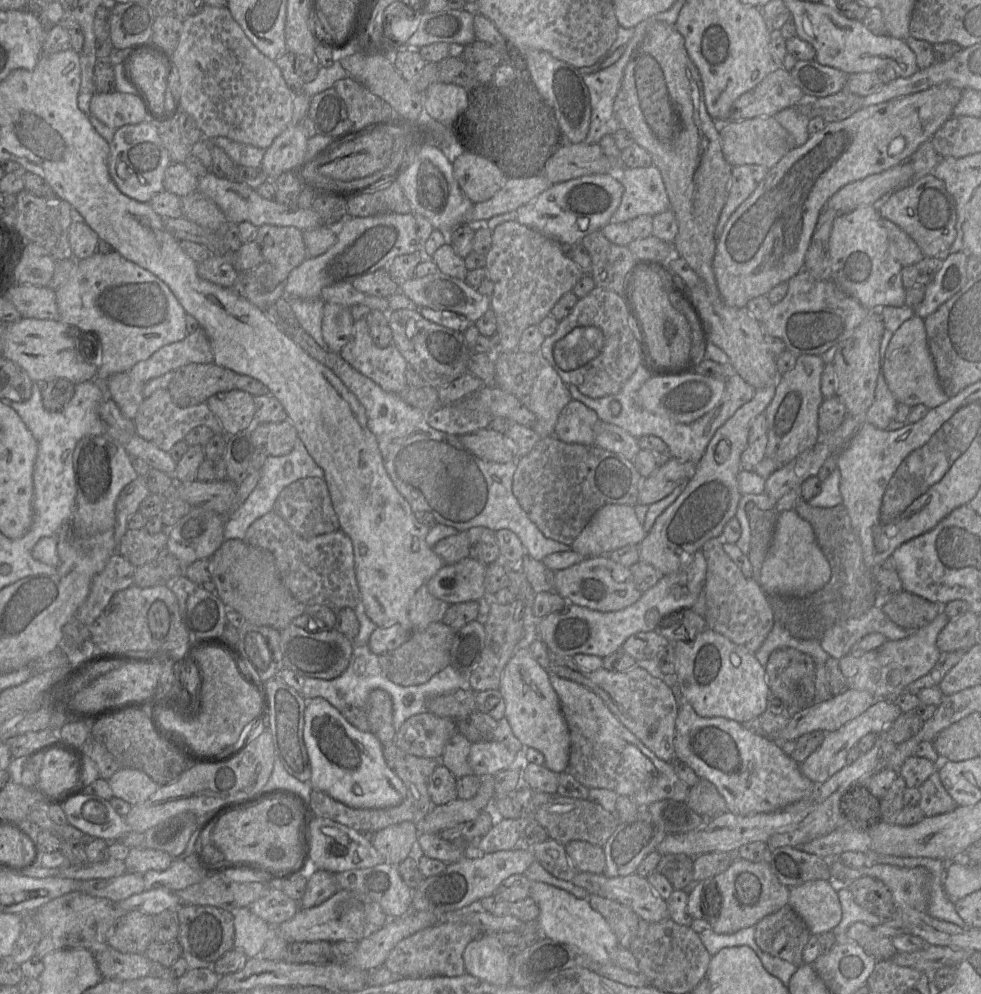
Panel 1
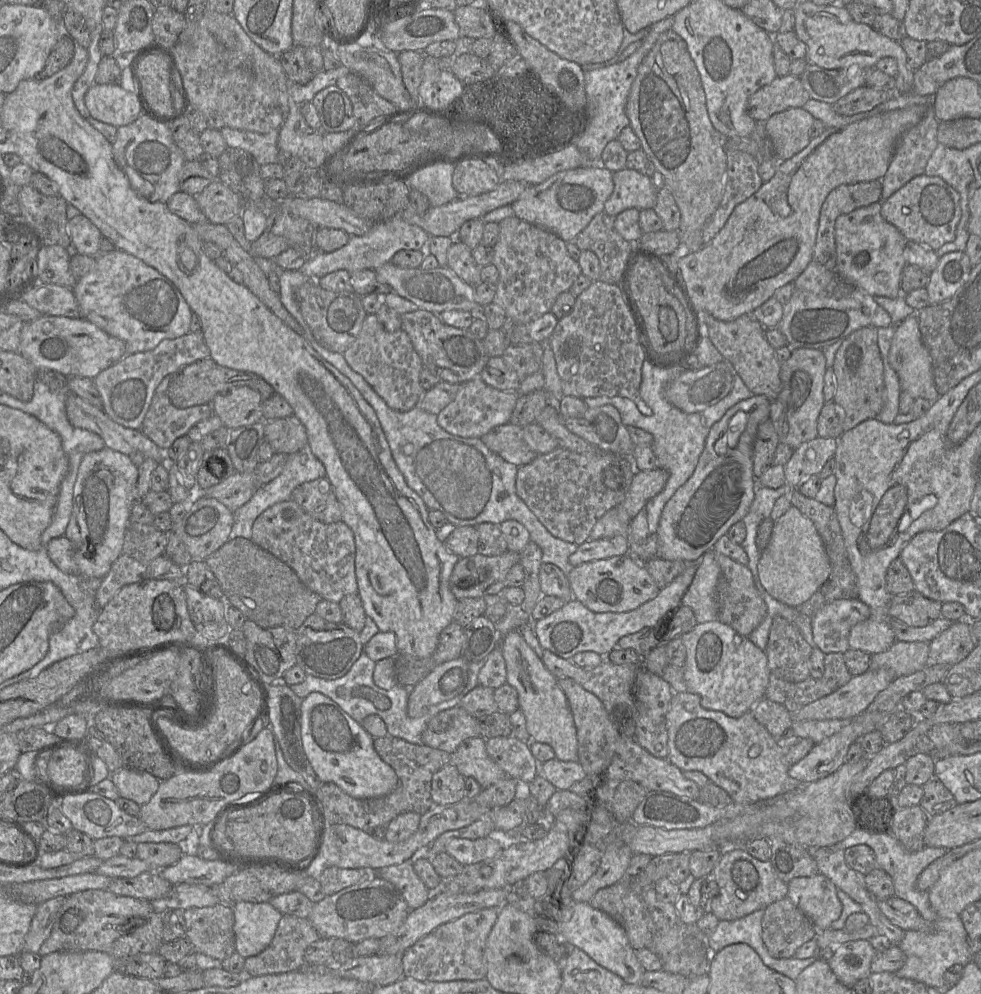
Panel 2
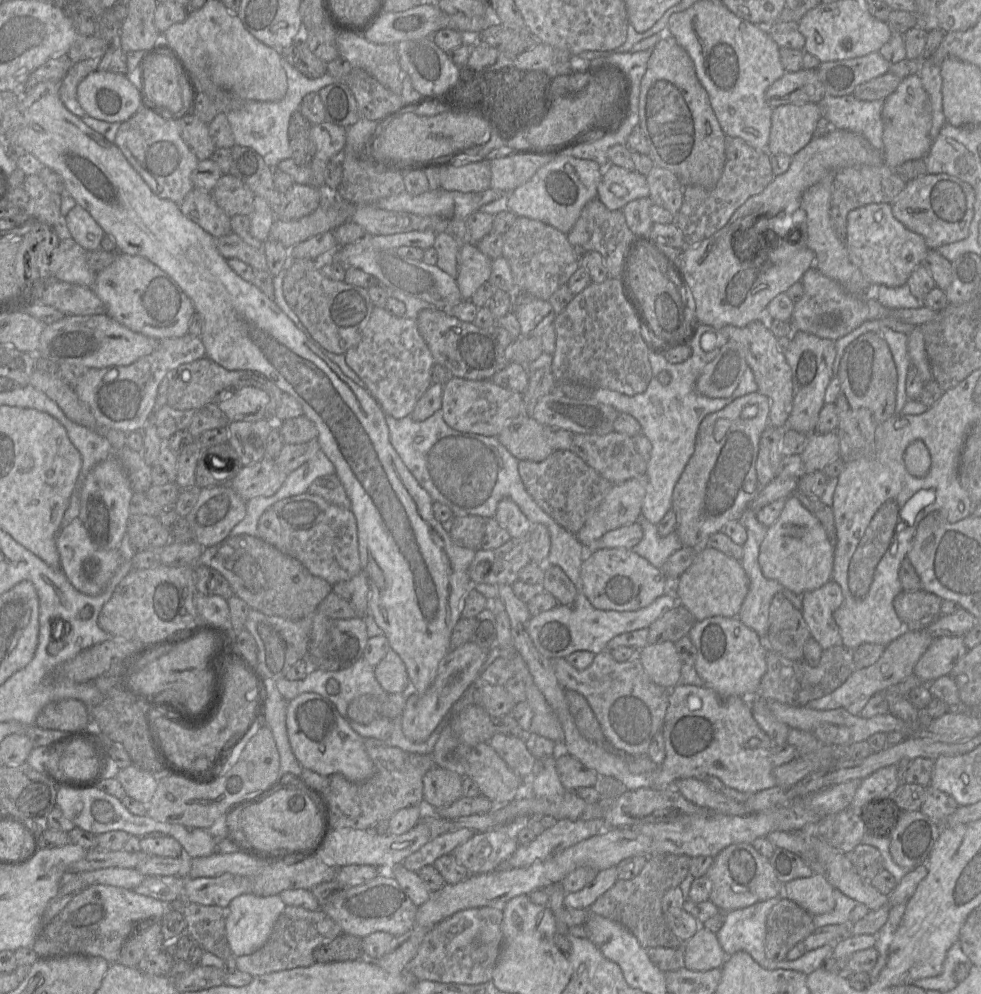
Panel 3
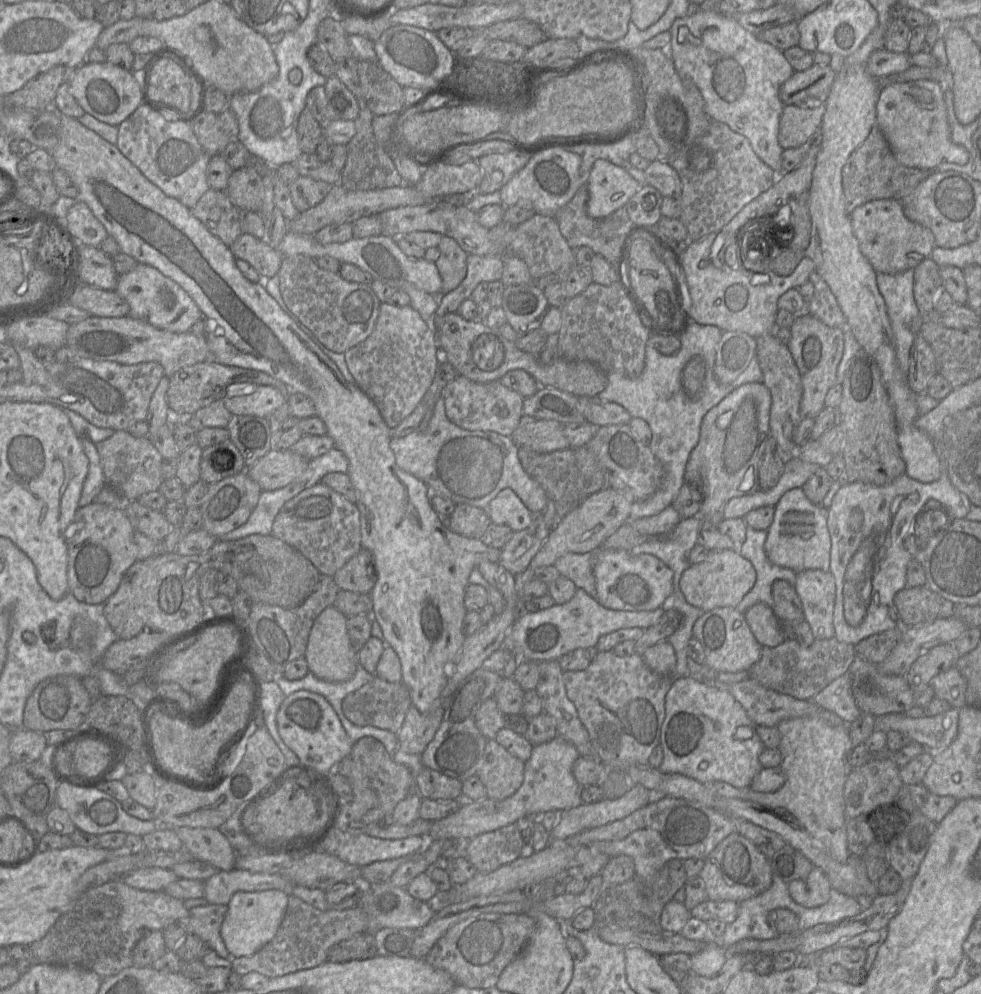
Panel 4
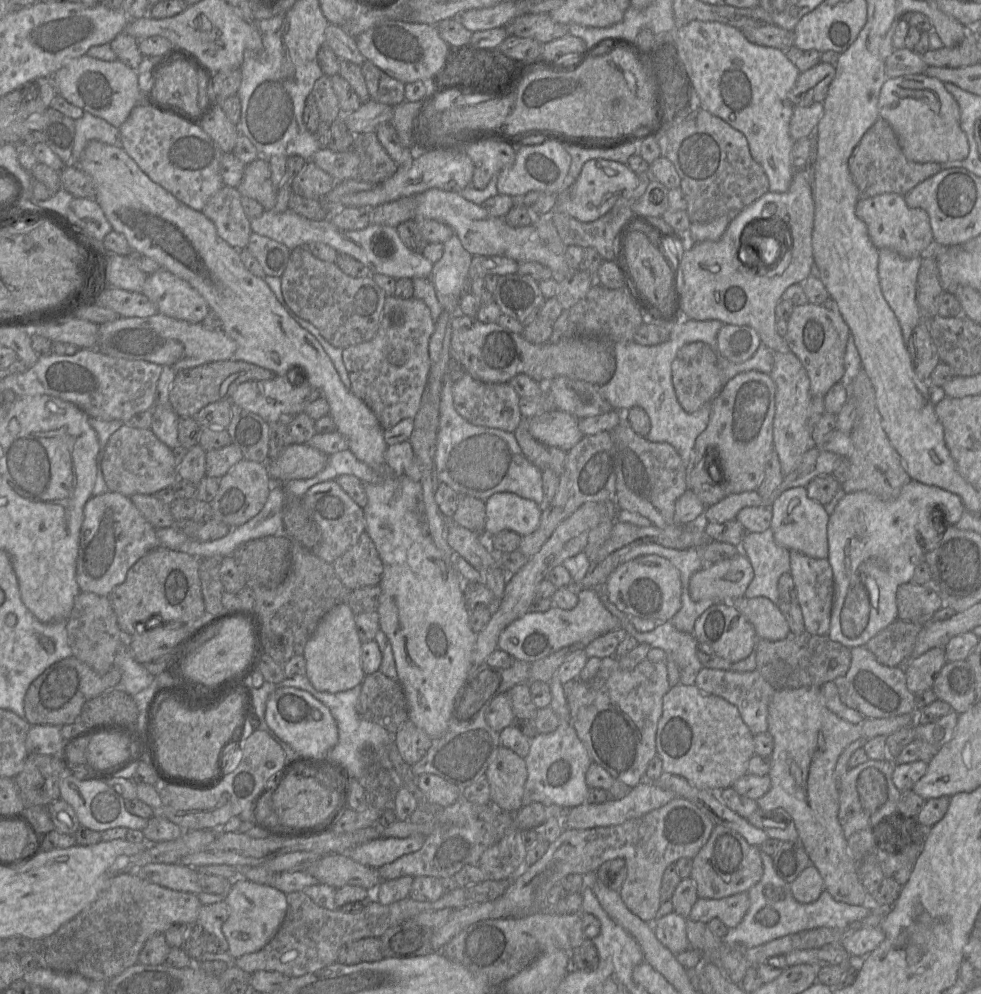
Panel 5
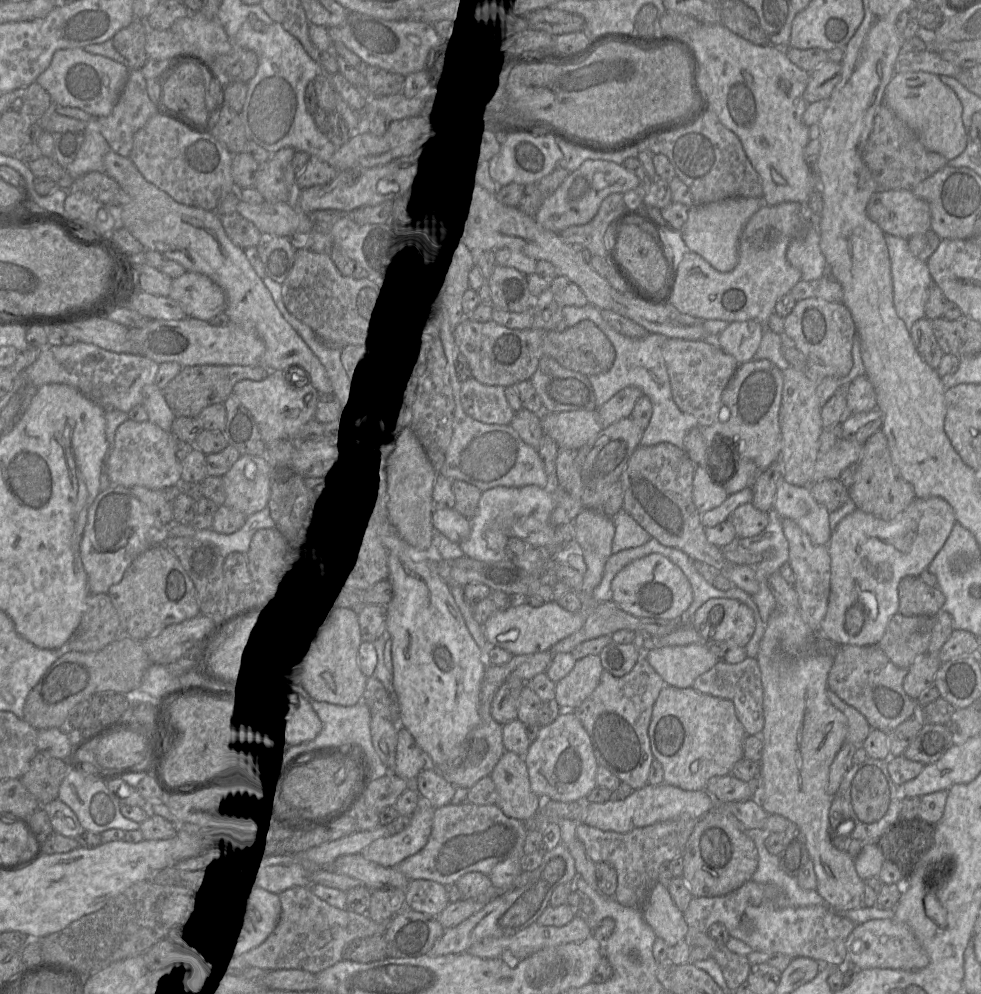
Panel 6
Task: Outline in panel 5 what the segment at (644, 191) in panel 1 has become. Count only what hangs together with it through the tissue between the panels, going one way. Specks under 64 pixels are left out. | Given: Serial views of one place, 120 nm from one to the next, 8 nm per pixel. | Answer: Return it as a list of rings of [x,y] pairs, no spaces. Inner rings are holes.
[[[596,158],[584,163],[581,172],[570,186],[570,197],[561,205],[557,200],[553,211],[567,213],[581,222],[592,222],[606,214],[620,198],[631,200],[631,193],[638,184],[637,174],[627,164]]]

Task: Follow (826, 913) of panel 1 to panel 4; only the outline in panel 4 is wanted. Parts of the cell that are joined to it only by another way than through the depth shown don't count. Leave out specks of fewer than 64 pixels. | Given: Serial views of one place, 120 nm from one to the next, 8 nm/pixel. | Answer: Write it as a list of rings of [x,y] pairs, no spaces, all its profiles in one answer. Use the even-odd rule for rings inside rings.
[[[817,867],[811,870],[807,878],[793,880],[787,885],[793,901],[806,908],[827,903],[832,889],[827,876]]]

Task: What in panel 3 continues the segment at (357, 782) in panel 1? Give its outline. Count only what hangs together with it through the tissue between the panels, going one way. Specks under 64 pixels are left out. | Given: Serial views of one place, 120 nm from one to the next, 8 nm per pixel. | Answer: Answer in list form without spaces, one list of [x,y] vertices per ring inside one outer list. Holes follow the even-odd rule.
[[[303,693],[287,703],[286,729],[292,752],[303,768],[322,776],[341,774],[351,782],[363,782],[375,773],[364,740],[341,716],[335,705],[317,693]]]

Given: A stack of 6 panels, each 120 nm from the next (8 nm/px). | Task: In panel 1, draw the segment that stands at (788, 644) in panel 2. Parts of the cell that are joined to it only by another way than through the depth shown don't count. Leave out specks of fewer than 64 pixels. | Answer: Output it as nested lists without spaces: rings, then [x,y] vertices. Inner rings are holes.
[[[779,648],[769,656],[765,670],[771,697],[778,698],[786,707],[807,708],[814,703],[816,663],[811,656],[794,648]]]

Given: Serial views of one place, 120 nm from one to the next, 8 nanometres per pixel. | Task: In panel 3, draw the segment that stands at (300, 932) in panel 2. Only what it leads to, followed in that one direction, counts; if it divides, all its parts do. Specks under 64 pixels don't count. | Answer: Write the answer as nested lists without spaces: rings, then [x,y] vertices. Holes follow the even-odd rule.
[[[286,906],[276,921],[270,937],[257,951],[236,957],[238,971],[254,976],[310,966],[315,962],[314,950],[342,933],[340,926],[322,910],[310,911],[302,907]]]

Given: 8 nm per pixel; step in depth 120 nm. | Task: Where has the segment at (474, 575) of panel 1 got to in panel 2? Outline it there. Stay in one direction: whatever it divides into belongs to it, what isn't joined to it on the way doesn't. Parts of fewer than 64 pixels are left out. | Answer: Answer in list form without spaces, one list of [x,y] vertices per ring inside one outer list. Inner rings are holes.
[[[506,551],[497,556],[475,554],[460,558],[450,576],[450,590],[459,600],[499,594],[512,566],[520,562],[520,553]]]

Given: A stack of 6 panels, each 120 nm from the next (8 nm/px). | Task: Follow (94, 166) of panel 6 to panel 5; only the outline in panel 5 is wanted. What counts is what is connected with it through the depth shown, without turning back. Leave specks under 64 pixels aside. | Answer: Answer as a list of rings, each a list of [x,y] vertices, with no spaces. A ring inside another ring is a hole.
[[[84,112],[83,117],[75,120],[75,138],[70,164],[78,164],[83,150],[91,140],[121,147],[119,128],[102,118]]]

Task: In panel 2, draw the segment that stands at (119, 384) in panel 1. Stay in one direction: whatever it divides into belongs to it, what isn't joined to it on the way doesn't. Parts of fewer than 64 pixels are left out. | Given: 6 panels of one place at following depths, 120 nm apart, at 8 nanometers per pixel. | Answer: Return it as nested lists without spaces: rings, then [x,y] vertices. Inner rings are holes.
[[[202,332],[187,333],[175,339],[164,339],[154,349],[125,355],[120,361],[101,371],[94,379],[102,410],[116,423],[140,430],[155,390],[163,378],[182,367],[210,357]]]

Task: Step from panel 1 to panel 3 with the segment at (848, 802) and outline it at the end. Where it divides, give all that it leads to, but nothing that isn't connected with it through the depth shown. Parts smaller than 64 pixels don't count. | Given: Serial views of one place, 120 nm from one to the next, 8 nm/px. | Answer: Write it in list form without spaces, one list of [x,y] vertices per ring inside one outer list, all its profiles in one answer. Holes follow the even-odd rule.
[[[891,796],[887,799],[869,801],[863,807],[860,817],[865,824],[866,833],[876,837],[890,837],[901,812]]]

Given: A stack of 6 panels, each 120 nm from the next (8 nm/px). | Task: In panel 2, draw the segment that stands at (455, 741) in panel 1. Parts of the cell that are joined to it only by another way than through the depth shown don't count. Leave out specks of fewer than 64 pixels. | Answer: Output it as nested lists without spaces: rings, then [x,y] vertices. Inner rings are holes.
[[[482,737],[464,740],[450,754],[450,762],[462,776],[474,778],[482,789],[507,778],[507,774],[488,755],[486,740]]]

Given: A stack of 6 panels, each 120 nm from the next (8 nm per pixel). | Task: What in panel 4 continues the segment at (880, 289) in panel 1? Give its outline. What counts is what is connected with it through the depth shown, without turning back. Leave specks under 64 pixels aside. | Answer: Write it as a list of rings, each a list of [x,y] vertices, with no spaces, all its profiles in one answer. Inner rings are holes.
[[[896,199],[872,200],[857,207],[851,214],[851,222],[861,253],[877,273],[897,274],[908,269],[915,269],[923,260],[931,257],[936,246],[933,232],[929,228],[908,219],[901,201]]]

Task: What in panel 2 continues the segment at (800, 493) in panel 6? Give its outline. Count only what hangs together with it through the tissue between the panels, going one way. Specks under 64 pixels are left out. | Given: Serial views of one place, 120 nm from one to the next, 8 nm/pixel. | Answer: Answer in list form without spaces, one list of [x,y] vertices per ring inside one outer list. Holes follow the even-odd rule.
[[[793,505],[774,521],[767,547],[761,552],[758,575],[763,588],[776,600],[796,608],[824,584],[831,565],[813,522]]]

